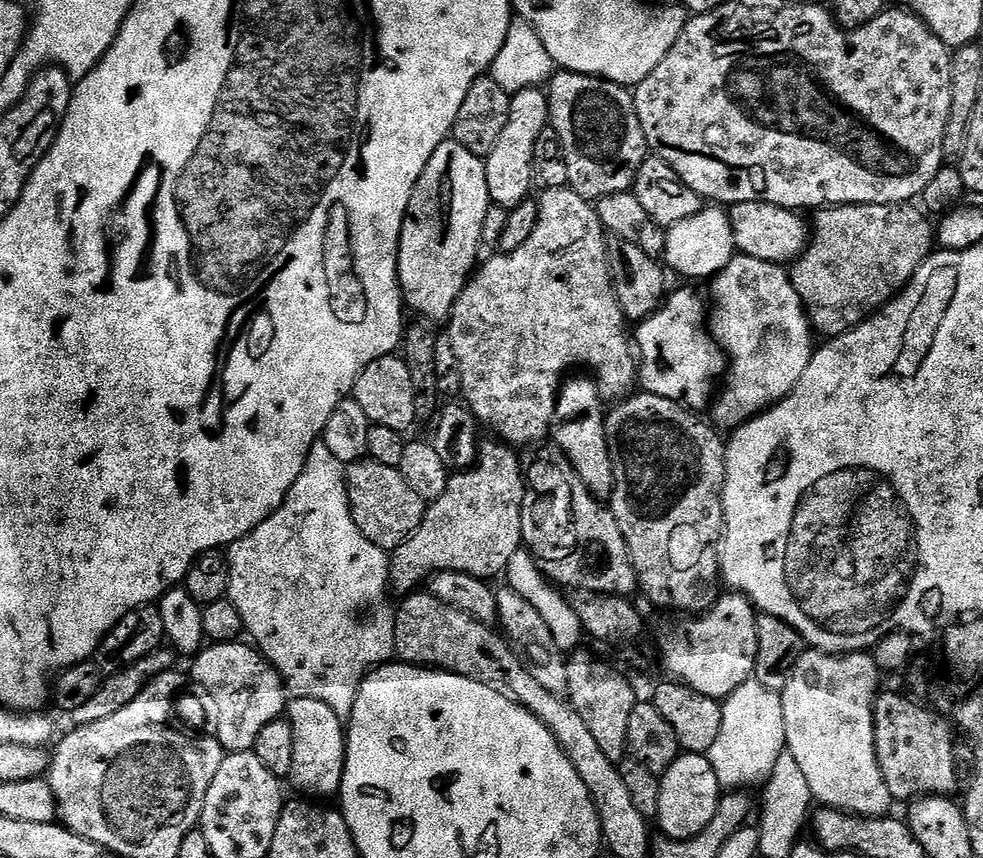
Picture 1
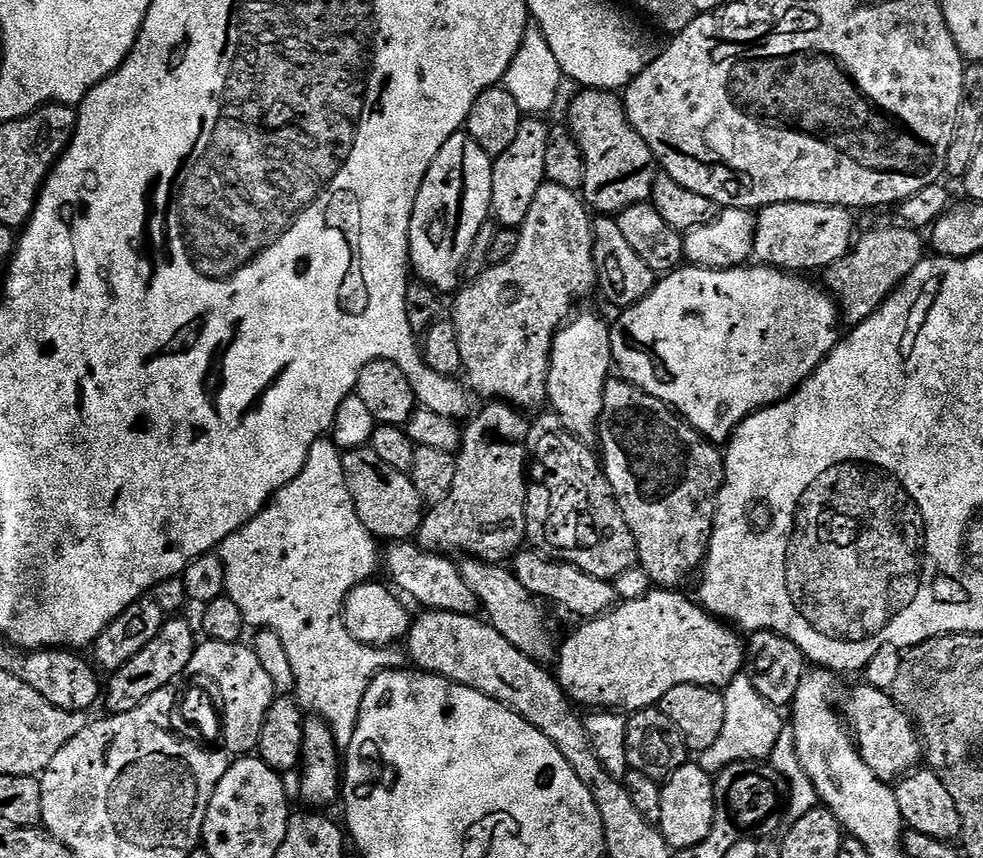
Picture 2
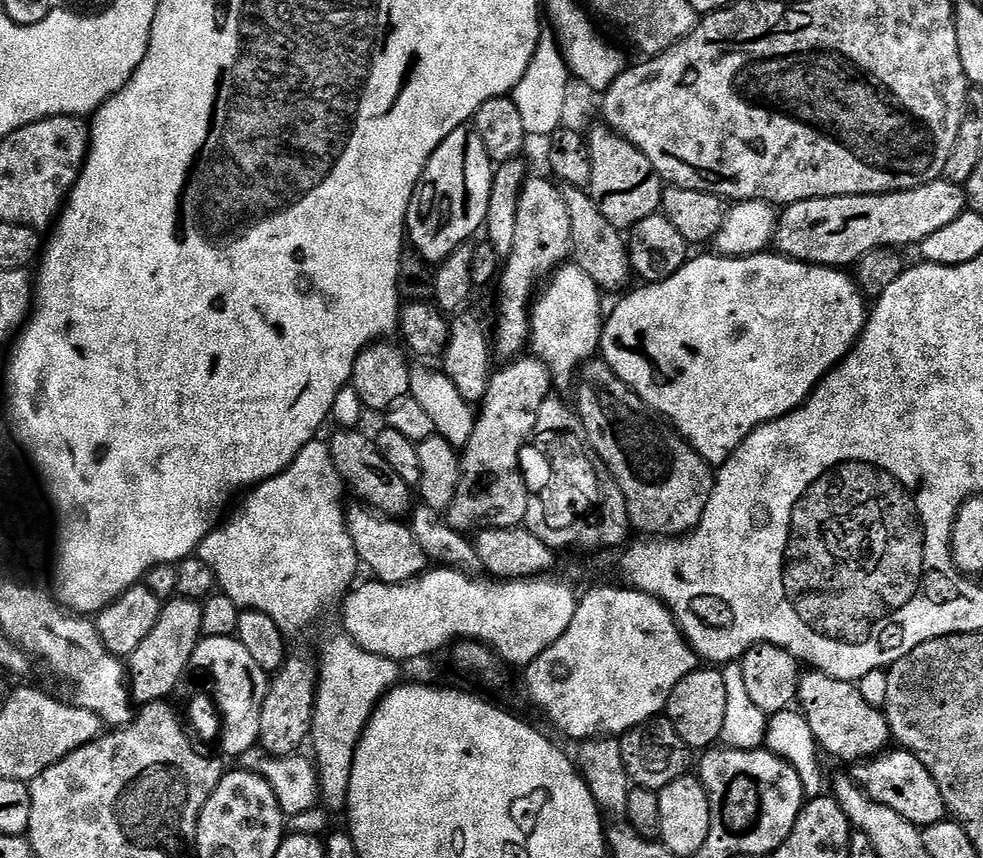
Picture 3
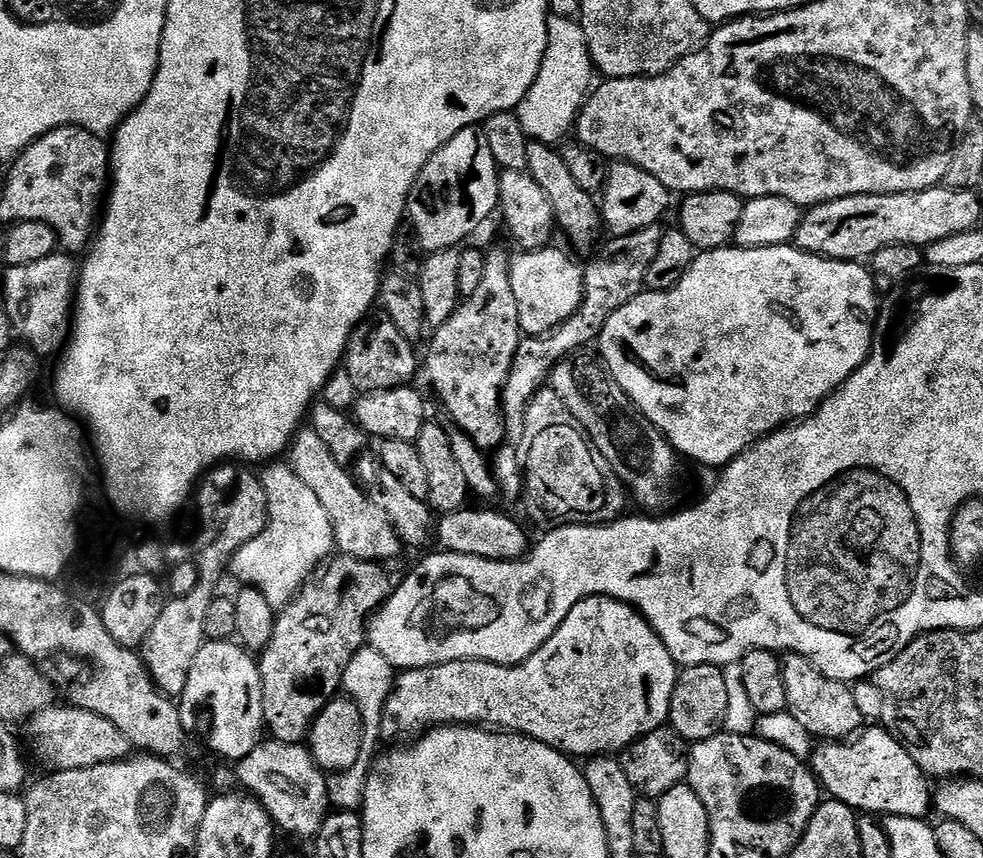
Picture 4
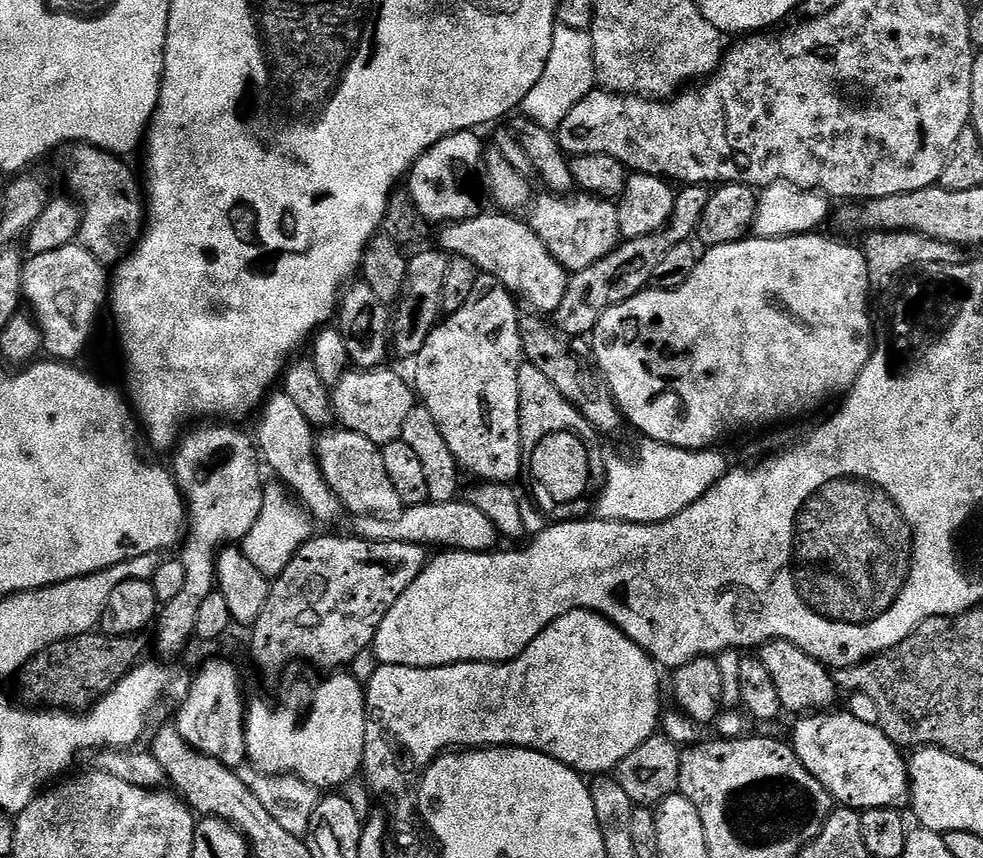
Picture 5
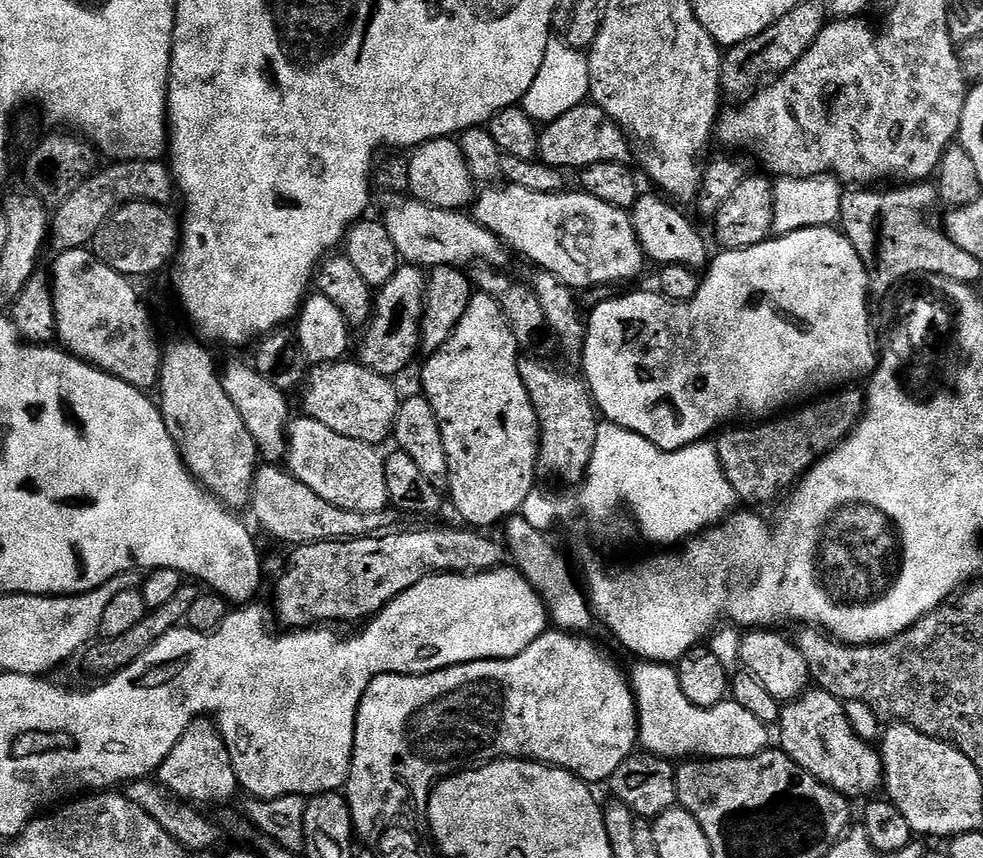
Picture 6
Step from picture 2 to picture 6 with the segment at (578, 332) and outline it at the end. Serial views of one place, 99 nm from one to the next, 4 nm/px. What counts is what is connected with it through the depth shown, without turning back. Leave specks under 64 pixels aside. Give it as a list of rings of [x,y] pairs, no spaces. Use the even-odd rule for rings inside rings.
[[[415,198],[393,200],[396,201],[382,213],[382,219],[386,230],[390,230],[390,238],[394,238],[394,246],[398,246],[403,263],[431,270],[442,266],[460,266],[463,260],[476,260],[472,262],[483,262],[488,266],[504,266],[507,262],[510,252],[504,240],[473,220],[467,211],[439,208]]]

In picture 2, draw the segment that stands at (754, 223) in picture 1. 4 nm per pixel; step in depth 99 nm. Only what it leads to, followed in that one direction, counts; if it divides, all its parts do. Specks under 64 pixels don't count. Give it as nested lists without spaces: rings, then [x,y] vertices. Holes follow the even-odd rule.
[[[782,202],[771,204],[759,209],[755,213],[754,223],[754,246],[752,256],[761,265],[770,268],[779,268],[781,272],[789,274],[812,274],[817,270],[830,267],[834,262],[843,258],[846,253],[851,252],[856,232],[856,220],[847,208],[835,208],[829,204],[803,204],[802,202]]]

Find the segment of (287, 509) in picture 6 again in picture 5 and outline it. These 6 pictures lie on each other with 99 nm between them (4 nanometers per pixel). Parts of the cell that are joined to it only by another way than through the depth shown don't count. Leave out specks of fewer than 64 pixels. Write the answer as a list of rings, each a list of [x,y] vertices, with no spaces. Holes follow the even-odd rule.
[[[464,498],[450,502],[409,504],[401,507],[394,516],[353,515],[351,535],[370,542],[410,542],[423,544],[432,550],[455,550],[458,552],[490,552],[497,547],[498,533],[494,522]]]

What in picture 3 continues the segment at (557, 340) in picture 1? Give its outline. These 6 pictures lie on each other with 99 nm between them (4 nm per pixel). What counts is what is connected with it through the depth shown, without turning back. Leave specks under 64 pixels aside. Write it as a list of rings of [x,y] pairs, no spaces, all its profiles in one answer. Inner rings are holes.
[[[529,178],[520,191],[514,250],[510,250],[503,261],[498,276],[500,289],[496,292],[496,332],[494,328],[494,352],[497,357],[516,358],[529,347],[530,309],[534,297],[542,282],[547,281],[569,259],[572,251],[570,214],[566,211],[563,191],[551,179],[548,180]]]

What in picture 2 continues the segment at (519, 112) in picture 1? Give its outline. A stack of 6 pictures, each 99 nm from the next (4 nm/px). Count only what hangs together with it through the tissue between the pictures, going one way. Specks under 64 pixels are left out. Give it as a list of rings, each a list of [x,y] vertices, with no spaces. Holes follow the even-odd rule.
[[[540,118],[521,119],[518,134],[514,142],[500,156],[492,161],[492,210],[491,219],[500,228],[519,229],[526,214],[530,214],[530,205],[534,203],[534,194],[546,183],[546,138],[549,125]]]

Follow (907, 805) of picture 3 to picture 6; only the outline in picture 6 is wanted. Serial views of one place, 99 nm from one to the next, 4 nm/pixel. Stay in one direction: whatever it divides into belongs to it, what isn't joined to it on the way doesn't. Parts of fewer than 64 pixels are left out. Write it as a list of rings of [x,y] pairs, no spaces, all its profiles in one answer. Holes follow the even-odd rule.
[[[809,690],[785,703],[780,710],[779,728],[779,747],[783,752],[834,791],[855,798],[884,784],[884,762],[879,751],[854,732],[844,713],[844,704],[828,692]]]

